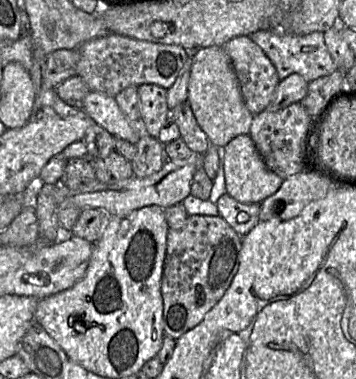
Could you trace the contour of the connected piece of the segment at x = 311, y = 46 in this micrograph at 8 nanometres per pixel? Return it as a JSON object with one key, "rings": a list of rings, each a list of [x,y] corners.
{"rings":[[[268,29],[252,33],[249,37],[273,63],[280,81],[292,74],[299,74],[307,82],[311,82],[320,77],[328,76],[338,69],[326,47],[322,32],[299,35],[281,29]]]}

